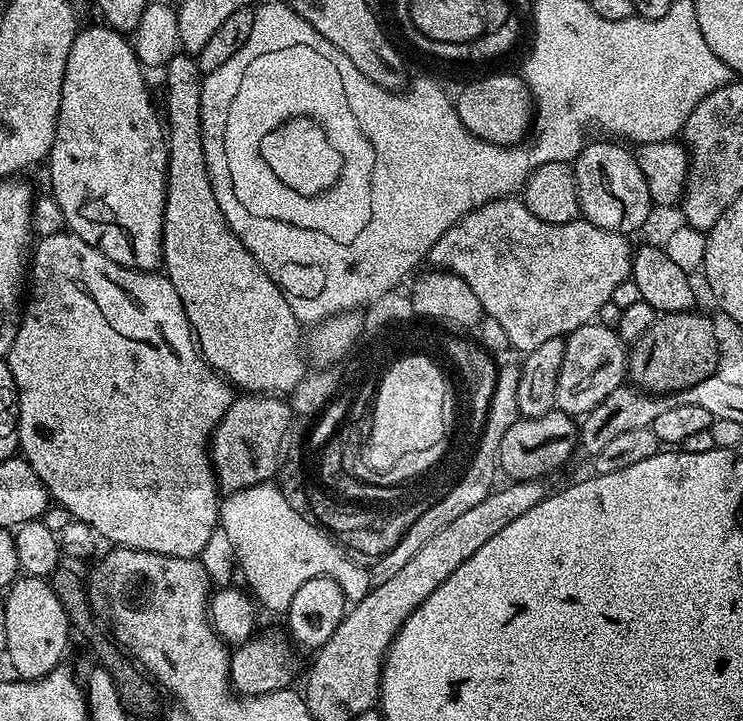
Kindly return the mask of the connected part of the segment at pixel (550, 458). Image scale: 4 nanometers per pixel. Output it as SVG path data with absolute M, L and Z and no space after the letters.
M553 410L546 415L540 415L538 418L530 419L521 417L519 420L506 430L505 435L499 446L497 463L499 469L509 475L512 480L537 480L547 477L548 473L560 467L572 454L575 453L578 444L578 428L575 421L567 413Z

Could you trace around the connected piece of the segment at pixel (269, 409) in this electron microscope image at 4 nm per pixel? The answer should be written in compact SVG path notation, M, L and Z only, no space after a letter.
M244 394L233 399L210 441L212 468L221 489L230 493L246 490L255 484L269 483L275 474L280 433L291 429L292 422L294 413L291 403L279 395Z

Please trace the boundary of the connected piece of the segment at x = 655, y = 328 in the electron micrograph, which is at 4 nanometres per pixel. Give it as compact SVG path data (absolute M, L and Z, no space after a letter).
M696 310L657 315L650 330L635 340L627 353L627 379L642 392L671 394L702 382L702 378L715 376L718 345L714 338L712 319L711 315Z

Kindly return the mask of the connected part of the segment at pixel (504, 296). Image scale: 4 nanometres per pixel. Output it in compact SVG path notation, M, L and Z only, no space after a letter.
M505 198L502 200L488 200L482 207L475 208L472 212L467 212L462 219L454 222L438 242L434 242L432 249L428 251L427 263L433 269L453 272L470 290L474 290L474 295L478 297L478 302L484 307L484 315L494 318L502 330L506 330L506 338L513 349L517 348L520 354L526 354L530 350L538 350L542 342L550 342L550 338L564 338L568 333L578 330L583 324L591 324L596 319L598 310L603 305L611 301L614 290L618 282L629 279L632 275L632 253L633 245L628 245L629 237L623 233L602 230L601 227L594 226L586 219L571 220L565 224L555 224L554 222L542 222L542 218L534 218L530 210L520 198Z

